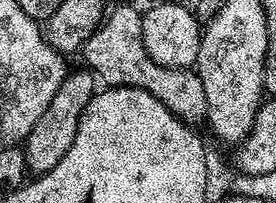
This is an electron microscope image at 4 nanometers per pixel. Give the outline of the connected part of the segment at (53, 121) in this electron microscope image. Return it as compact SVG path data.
M87 69L69 70L62 85L58 85L58 93L54 93L54 97L50 97L50 105L46 105L46 113L38 117L38 125L30 129L27 139L22 144L24 160L33 176L46 174L50 169L54 169L54 165L58 165L58 161L62 161L62 157L66 157L66 149L74 145L74 133L78 133L78 121L97 87L96 76Z

